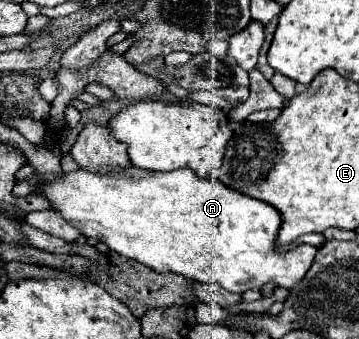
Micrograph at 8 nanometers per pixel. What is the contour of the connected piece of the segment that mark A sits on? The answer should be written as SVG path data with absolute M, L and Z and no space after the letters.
M79 168L63 174L43 174L37 186L37 194L49 200L51 208L71 222L87 238L97 238L107 244L109 250L133 258L159 272L175 272L195 282L219 284L229 292L243 294L245 290L261 290L263 284L273 280L277 286L291 288L311 268L317 248L311 244L299 244L287 252L277 252L275 238L279 232L279 212L265 202L239 194L223 186L215 178L199 178L193 170L181 168L173 172L149 172L141 168L125 168L117 172L91 172Z

